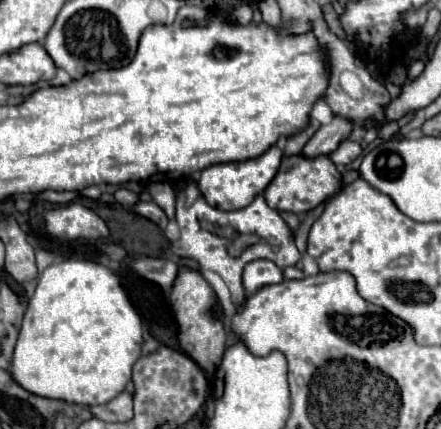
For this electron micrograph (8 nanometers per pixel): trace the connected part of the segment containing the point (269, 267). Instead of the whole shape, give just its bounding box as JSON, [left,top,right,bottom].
[243,259,283,293]

